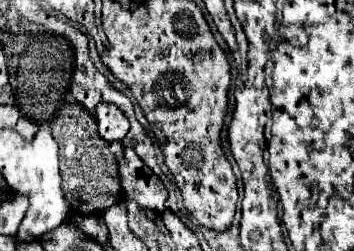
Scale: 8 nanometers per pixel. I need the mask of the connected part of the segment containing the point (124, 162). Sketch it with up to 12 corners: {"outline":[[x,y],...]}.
{"outline":[[124,148],[118,180],[126,200],[162,212],[168,190]]}

